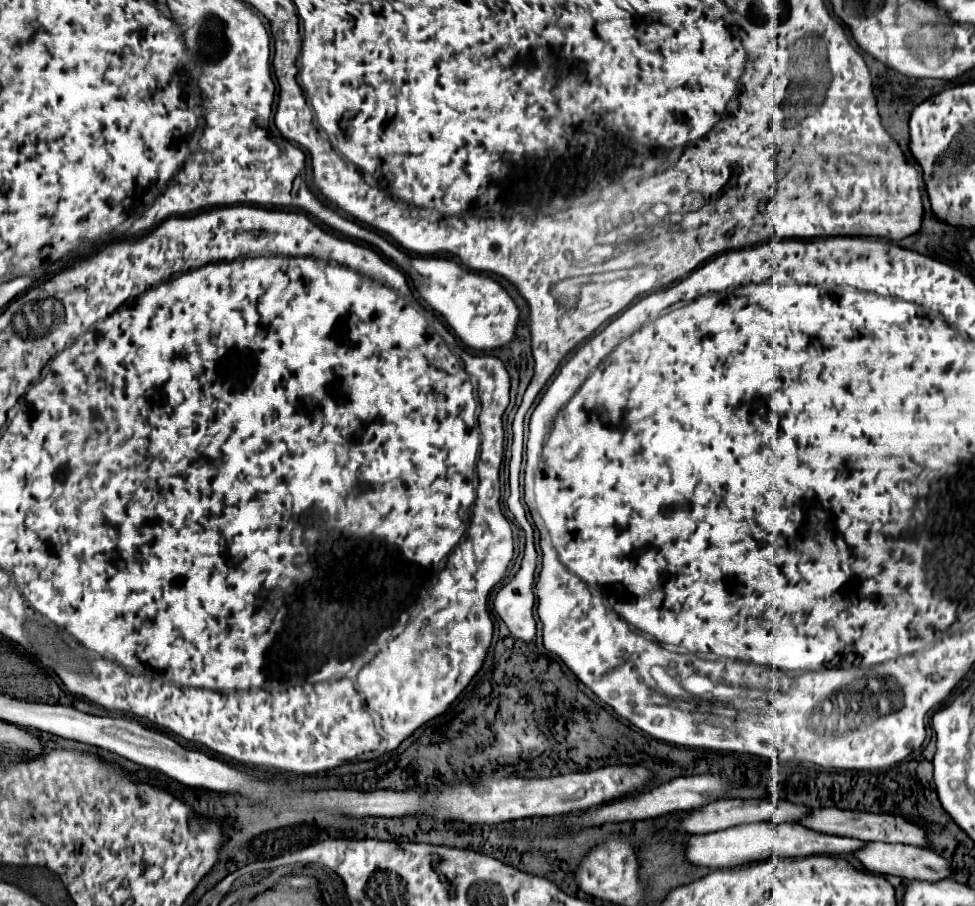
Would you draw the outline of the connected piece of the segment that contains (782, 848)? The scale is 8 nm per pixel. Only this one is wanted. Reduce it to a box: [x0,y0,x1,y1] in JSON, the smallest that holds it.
[686,822,866,868]

